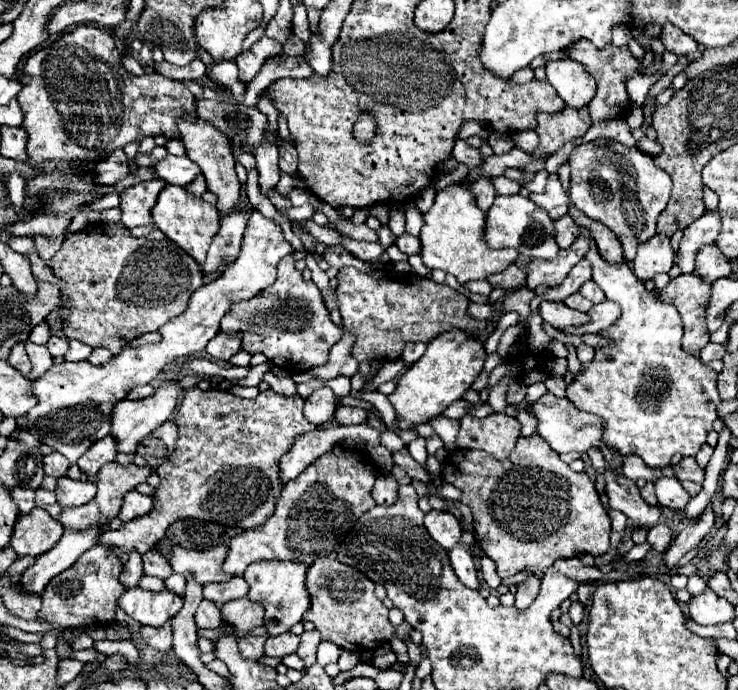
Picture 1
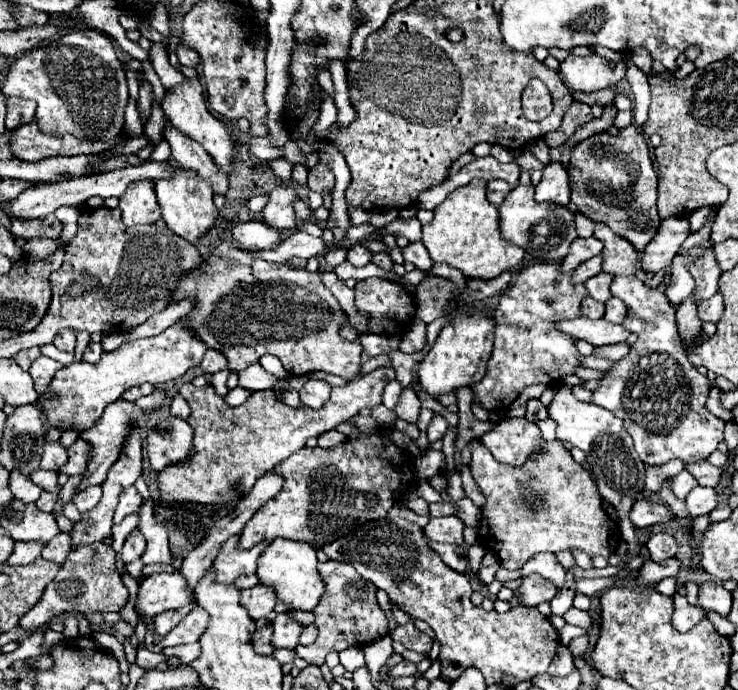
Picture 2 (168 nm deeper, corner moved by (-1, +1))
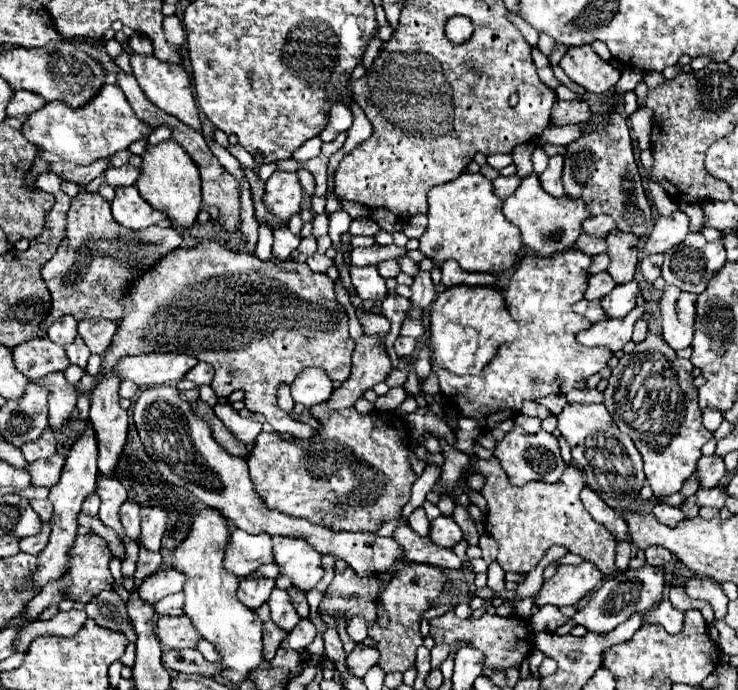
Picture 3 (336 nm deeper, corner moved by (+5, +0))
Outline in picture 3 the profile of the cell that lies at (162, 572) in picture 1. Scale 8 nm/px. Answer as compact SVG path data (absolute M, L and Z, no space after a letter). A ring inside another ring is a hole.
M148 506L140 510L142 516L142 536L140 542L148 550L160 550L160 540L166 530L166 512L160 506Z

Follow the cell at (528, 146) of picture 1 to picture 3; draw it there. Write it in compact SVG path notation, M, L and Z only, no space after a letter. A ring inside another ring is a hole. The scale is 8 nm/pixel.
M538 146L534 152L532 152L532 166L534 166L534 172L540 174L548 164L548 154Z

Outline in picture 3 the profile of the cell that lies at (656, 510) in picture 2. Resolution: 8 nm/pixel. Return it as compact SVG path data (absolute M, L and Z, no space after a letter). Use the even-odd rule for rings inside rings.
M660 502L660 504L654 506L654 516L656 516L662 524L666 524L666 526L670 526L670 528L674 528L674 526L680 524L682 520L686 520L686 516L684 516L684 512L682 512L680 508L668 506L668 504L664 504L664 502Z

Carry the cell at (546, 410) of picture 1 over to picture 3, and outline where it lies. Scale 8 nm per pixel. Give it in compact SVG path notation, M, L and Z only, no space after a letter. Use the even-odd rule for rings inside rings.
M570 404L558 416L558 430L572 446L572 458L586 474L586 484L616 512L628 510L644 486L642 458L630 436L622 434L604 404Z

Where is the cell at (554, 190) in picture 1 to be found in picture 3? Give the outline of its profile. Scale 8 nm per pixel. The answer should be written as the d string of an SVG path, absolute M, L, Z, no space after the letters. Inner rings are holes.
M560 154L552 156L550 162L548 162L548 168L540 174L540 182L542 182L542 188L554 196L554 198L560 198L564 196L564 188L562 188L562 164L564 164L564 158Z

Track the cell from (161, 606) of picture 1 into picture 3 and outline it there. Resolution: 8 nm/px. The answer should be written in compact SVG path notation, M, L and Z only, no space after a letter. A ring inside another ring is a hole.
M164 568L152 576L148 576L140 586L140 596L148 604L156 604L164 596L180 592L184 586L184 576L176 568Z

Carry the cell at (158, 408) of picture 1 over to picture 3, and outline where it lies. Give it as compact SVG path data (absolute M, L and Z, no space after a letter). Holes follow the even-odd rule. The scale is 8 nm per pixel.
M88 424L84 434L74 442L74 446L72 446L72 450L66 458L66 464L62 468L62 476L60 476L58 484L54 484L50 488L48 498L54 506L52 520L50 520L52 534L50 534L48 546L38 554L38 568L32 574L32 582L34 582L36 590L40 590L44 584L48 584L52 580L62 578L70 568L68 556L70 556L70 548L74 546L74 540L76 540L76 534L78 534L78 520L76 518L80 514L80 506L82 506L84 498L94 492L94 484L96 484L96 478L98 478L96 460L98 460L98 448L96 448L96 440L94 440L94 430Z

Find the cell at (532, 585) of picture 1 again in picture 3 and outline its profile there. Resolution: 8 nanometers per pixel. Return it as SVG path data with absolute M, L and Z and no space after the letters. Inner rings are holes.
M582 562L576 566L558 566L552 580L544 582L542 588L538 590L534 602L536 606L544 606L544 604L552 604L558 608L574 606L602 580L604 580L602 574L590 562Z

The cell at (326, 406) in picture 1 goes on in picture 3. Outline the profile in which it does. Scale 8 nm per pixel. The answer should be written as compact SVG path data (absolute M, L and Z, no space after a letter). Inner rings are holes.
M306 368L302 370L290 386L294 402L304 404L306 408L314 404L322 404L332 394L332 380L326 376L322 368Z

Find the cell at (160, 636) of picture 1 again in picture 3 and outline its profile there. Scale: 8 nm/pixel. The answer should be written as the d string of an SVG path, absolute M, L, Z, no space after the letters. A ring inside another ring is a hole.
M178 592L178 594L172 594L172 596L158 600L158 604L154 604L154 610L158 616L184 614L184 592Z

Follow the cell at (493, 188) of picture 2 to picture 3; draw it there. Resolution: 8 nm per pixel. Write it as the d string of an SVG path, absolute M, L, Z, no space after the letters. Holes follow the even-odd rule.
M514 174L514 176L498 176L496 180L494 180L494 194L498 196L498 198L502 198L502 200L506 200L510 194L514 194L516 192L516 188L520 186L520 178Z

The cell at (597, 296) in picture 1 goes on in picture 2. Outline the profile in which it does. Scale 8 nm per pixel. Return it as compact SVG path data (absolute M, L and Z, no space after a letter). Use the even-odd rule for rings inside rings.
M598 273L598 275L594 275L592 279L588 279L586 283L584 283L584 287L586 287L586 291L588 291L588 295L590 297L594 297L596 301L600 301L600 303L606 303L612 295L610 295L610 281L612 281L612 275L608 275L608 273Z

